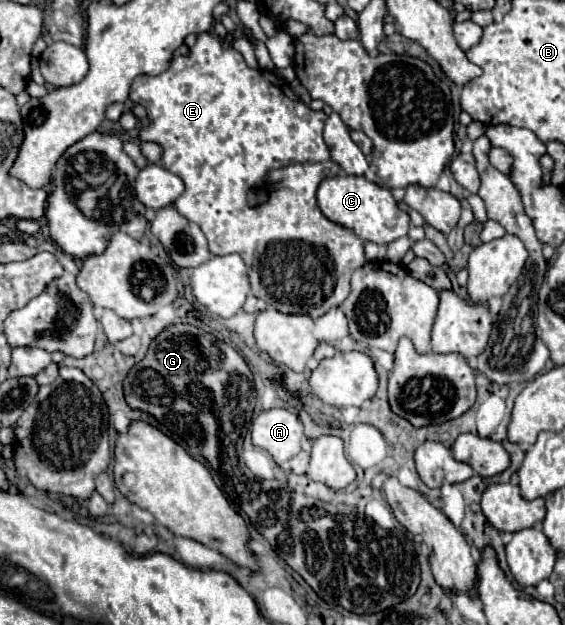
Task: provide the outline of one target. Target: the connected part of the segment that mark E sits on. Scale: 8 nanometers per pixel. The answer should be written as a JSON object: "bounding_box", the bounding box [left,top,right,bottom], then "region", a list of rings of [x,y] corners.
{"bounding_box":[130,33,364,319],"region":[[[202,33],[198,35],[196,45],[190,49],[190,57],[174,57],[172,65],[168,71],[150,77],[150,75],[140,75],[138,79],[134,79],[132,87],[130,87],[130,99],[138,105],[144,105],[150,117],[150,125],[140,129],[140,141],[154,141],[162,147],[162,165],[172,171],[174,175],[178,175],[184,185],[186,191],[182,193],[182,197],[176,199],[174,207],[180,215],[184,215],[186,219],[194,221],[200,225],[202,233],[208,239],[210,251],[214,255],[230,255],[230,253],[238,253],[244,263],[248,265],[248,273],[250,273],[250,285],[252,291],[258,299],[262,299],[268,307],[274,307],[276,311],[282,311],[286,315],[310,315],[312,319],[322,317],[324,313],[328,313],[332,307],[340,307],[346,299],[346,295],[350,293],[350,275],[364,265],[364,243],[348,229],[328,221],[322,211],[318,209],[316,203],[316,189],[320,185],[322,179],[330,177],[330,175],[338,175],[340,167],[330,159],[328,147],[322,139],[322,127],[326,121],[326,113],[324,111],[312,111],[294,91],[292,87],[282,79],[276,77],[272,71],[258,71],[258,69],[250,69],[246,65],[246,61],[242,59],[242,55],[236,49],[224,49],[220,39],[214,33]]]}

